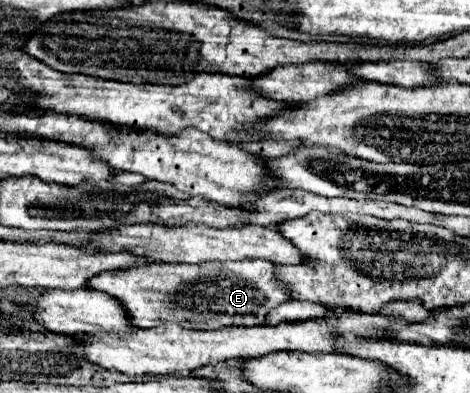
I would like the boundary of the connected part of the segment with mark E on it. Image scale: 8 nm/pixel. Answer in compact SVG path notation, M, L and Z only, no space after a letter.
M240 260L240 262L200 262L200 264L142 264L124 270L106 270L88 280L90 290L100 290L116 298L130 324L136 328L152 328L158 322L176 322L180 326L196 330L216 330L224 326L258 326L264 322L264 314L290 298L288 290L274 278L274 264L264 260Z

